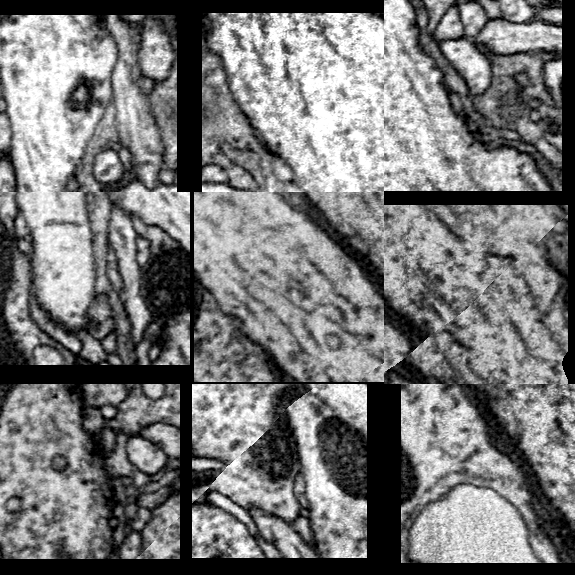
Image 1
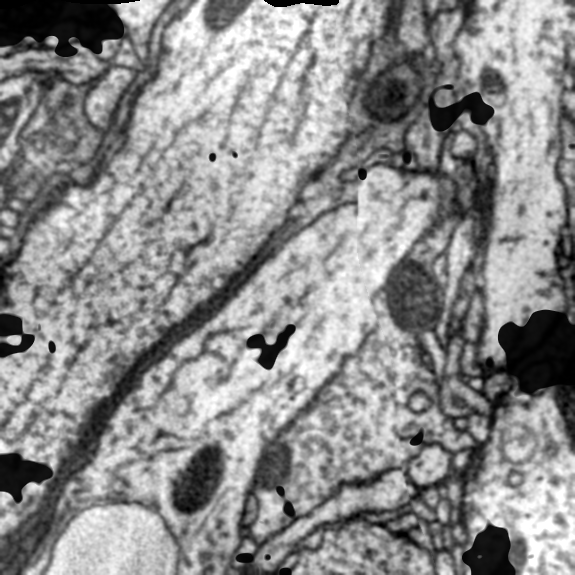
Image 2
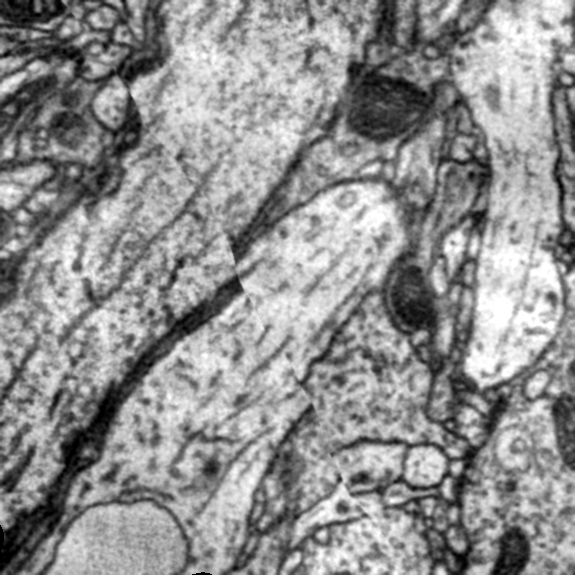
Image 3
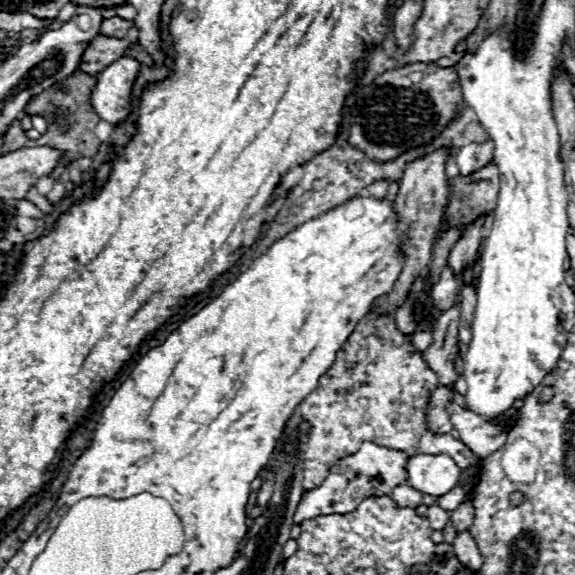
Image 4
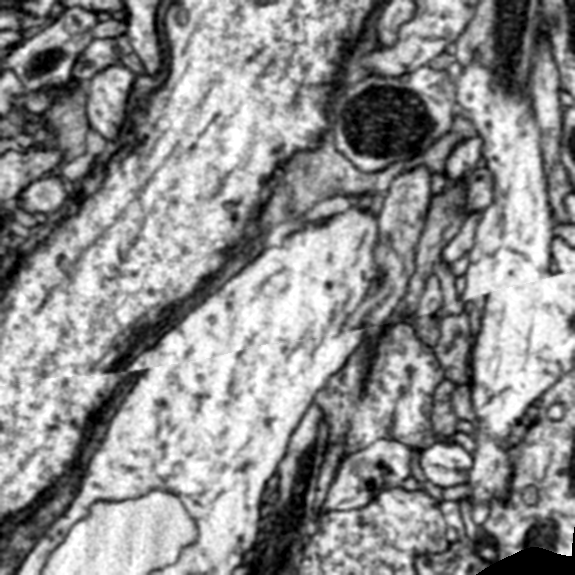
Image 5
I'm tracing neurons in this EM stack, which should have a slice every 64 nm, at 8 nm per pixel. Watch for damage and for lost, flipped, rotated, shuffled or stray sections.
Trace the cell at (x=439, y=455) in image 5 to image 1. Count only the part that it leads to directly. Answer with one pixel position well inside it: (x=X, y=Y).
(x=149, y=459)

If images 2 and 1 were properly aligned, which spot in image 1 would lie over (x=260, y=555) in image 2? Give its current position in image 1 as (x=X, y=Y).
(x=288, y=534)

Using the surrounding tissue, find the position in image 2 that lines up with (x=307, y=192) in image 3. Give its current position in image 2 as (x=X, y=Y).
(x=315, y=217)

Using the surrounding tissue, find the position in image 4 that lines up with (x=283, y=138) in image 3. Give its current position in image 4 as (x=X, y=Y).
(x=289, y=148)

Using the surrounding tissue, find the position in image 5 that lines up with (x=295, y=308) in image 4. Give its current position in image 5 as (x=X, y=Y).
(x=282, y=311)

